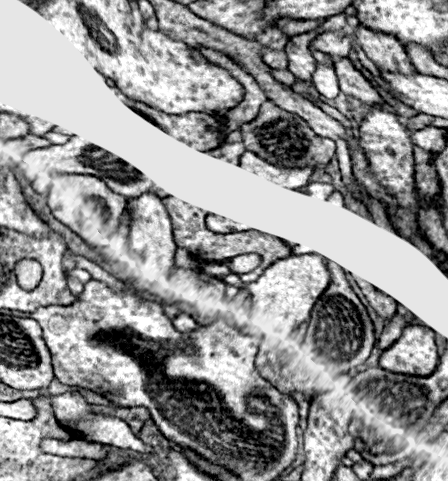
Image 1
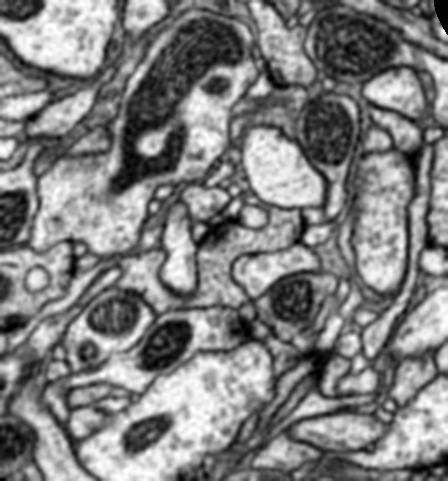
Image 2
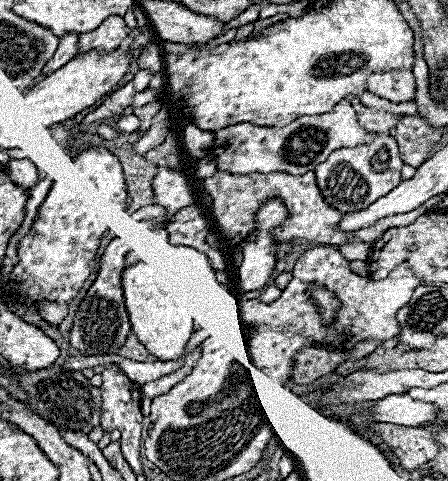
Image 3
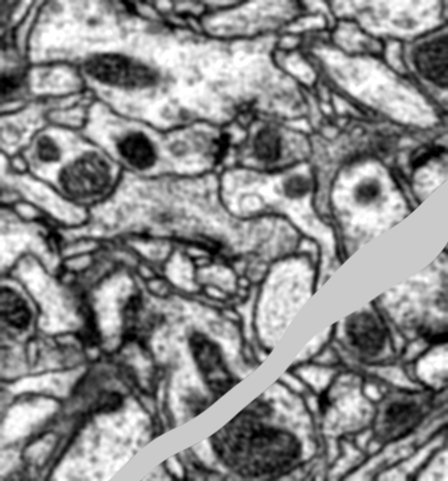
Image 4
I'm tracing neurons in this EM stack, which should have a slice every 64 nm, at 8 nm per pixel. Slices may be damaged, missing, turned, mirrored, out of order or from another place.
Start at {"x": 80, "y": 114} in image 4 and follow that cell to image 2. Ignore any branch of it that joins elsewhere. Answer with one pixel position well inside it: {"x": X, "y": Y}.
{"x": 80, "y": 396}

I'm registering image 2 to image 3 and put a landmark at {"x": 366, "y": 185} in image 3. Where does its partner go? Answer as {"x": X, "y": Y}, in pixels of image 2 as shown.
{"x": 93, "y": 326}

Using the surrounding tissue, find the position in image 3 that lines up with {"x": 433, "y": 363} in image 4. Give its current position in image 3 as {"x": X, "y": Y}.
{"x": 37, "y": 347}

